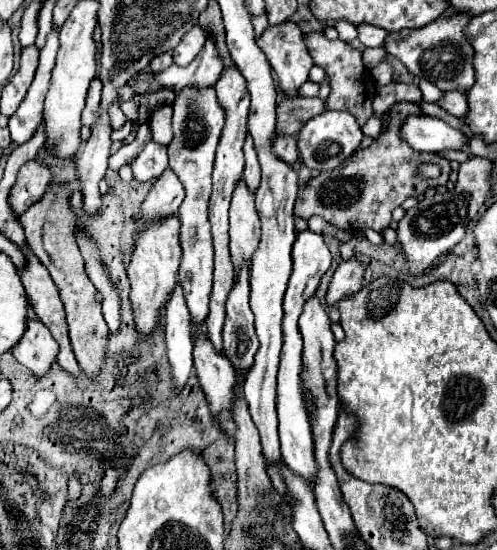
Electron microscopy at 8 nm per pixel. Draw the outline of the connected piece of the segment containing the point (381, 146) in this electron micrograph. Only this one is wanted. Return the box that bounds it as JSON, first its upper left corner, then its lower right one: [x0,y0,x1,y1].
[295,101,451,231]

